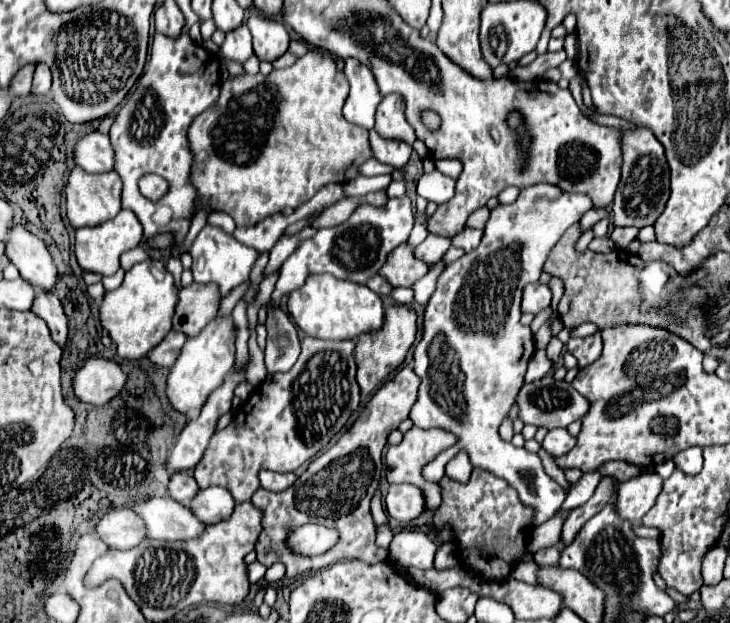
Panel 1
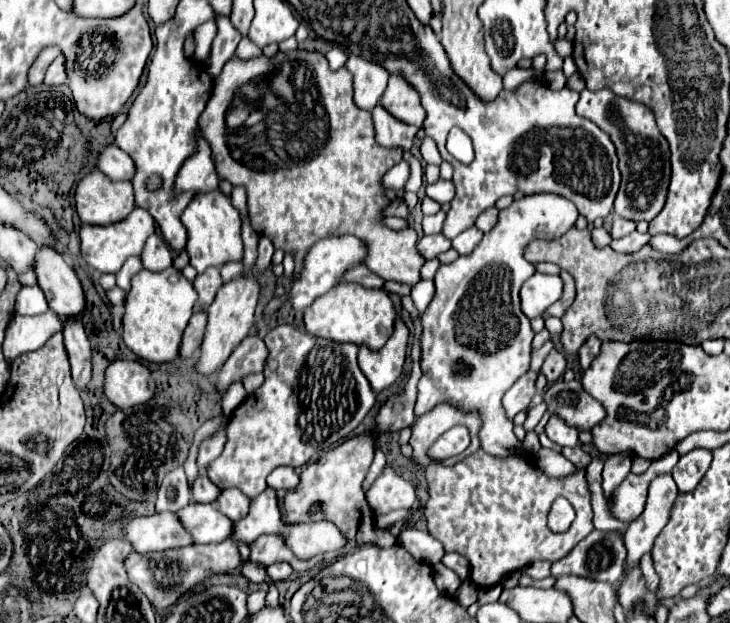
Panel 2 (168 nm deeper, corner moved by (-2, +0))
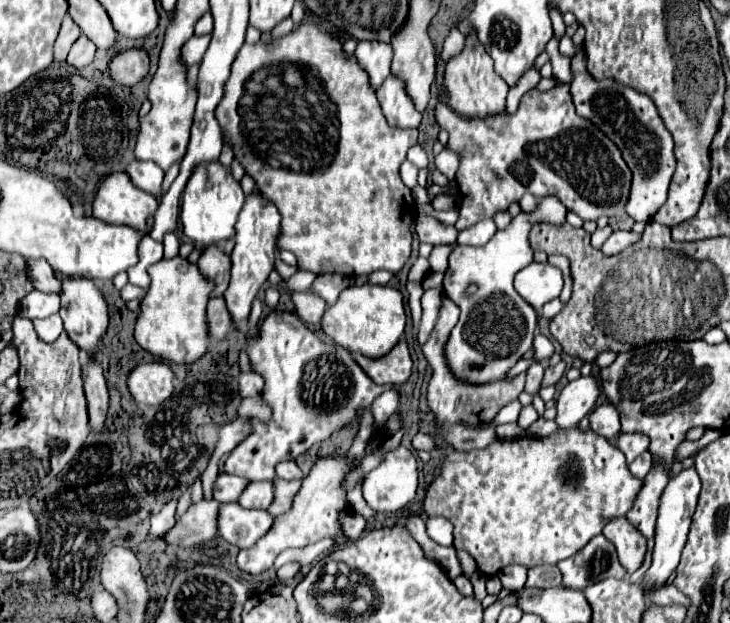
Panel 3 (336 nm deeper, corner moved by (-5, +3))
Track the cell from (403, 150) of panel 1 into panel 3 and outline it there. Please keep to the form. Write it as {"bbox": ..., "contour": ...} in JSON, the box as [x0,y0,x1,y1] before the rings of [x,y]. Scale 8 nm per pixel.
{"bbox":[377,77,421,129],"contour":[[[387,77],[387,81],[377,89],[377,99],[389,125],[399,129],[417,129],[421,125],[421,113],[411,105],[403,81],[399,83],[395,77]]]}

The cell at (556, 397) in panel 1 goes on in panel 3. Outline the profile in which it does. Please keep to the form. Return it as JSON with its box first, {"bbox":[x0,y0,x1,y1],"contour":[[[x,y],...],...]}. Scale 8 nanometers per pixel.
{"bbox":[589,401,621,439],"contour":[[[603,401],[601,405],[597,405],[591,413],[589,413],[589,421],[591,421],[591,429],[605,437],[605,439],[611,439],[615,435],[619,435],[619,429],[621,429],[621,423],[619,423],[619,413],[617,409]]]}

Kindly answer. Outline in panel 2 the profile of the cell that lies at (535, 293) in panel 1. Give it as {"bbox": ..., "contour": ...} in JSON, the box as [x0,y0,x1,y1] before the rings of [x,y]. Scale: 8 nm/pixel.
{"bbox":[520,272,564,318],"contour":[[[536,272],[522,284],[522,290],[520,290],[522,312],[528,318],[542,316],[546,312],[546,308],[562,296],[562,286],[564,284],[562,284],[560,276]]]}

